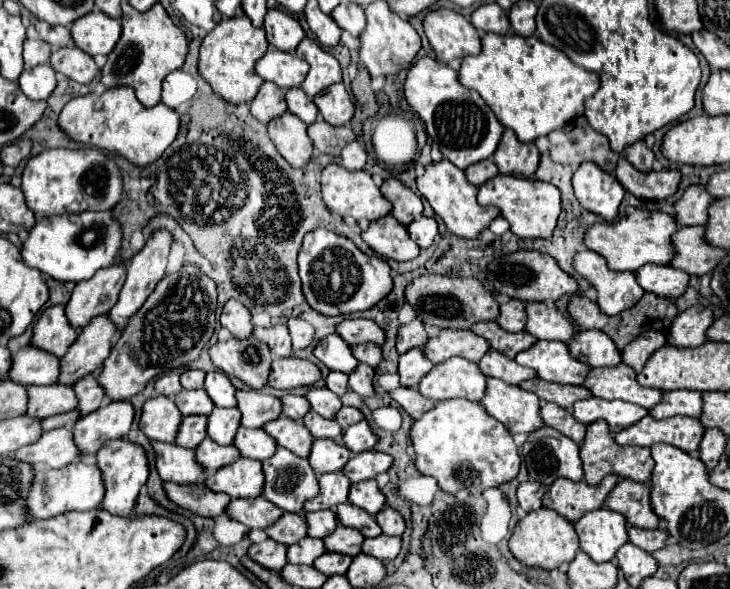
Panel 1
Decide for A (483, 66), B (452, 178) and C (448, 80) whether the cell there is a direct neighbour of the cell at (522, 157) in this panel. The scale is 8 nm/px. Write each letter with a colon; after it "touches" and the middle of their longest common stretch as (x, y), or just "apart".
A: touches (517, 137)
B: apart
C: touches (498, 143)

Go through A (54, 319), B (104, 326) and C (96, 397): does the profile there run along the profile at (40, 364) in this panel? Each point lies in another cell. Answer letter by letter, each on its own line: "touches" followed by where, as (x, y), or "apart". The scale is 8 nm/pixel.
A: touches (44, 351)
B: touches (57, 370)
C: apart

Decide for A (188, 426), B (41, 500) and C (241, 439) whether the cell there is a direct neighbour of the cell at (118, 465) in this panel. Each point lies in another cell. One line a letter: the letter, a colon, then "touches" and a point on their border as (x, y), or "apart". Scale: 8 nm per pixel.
A: apart
B: touches (101, 482)
C: apart

